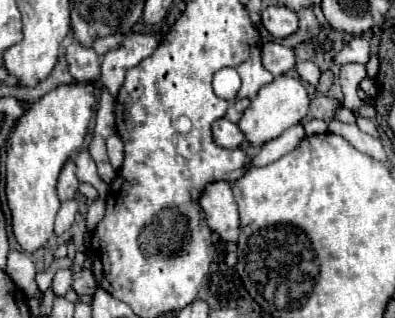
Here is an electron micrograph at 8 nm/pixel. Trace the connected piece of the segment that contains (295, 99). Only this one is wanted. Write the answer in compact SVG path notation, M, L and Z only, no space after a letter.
M280 75L272 83L264 85L264 89L260 89L260 93L252 99L250 109L246 109L242 119L238 121L238 127L250 145L264 145L280 137L288 127L298 125L300 119L308 113L308 107L310 107L310 97L306 93L304 83L296 77Z

